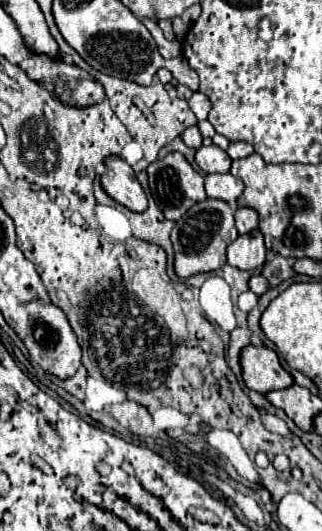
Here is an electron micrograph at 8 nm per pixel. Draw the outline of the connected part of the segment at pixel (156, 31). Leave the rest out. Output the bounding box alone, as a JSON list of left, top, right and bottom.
[141,18,181,58]

